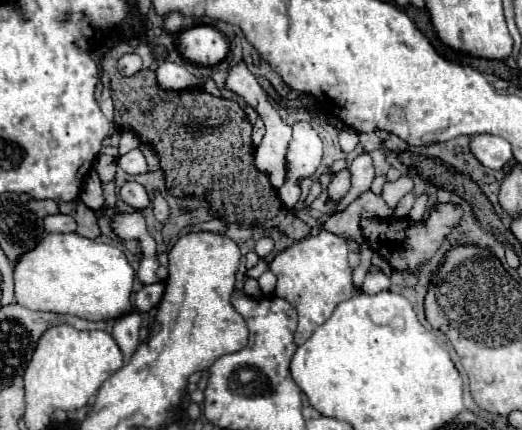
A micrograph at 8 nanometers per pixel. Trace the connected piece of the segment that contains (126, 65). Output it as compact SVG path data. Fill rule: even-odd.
M123 54L119 58L119 72L123 76L133 76L141 70L141 58L137 54Z

